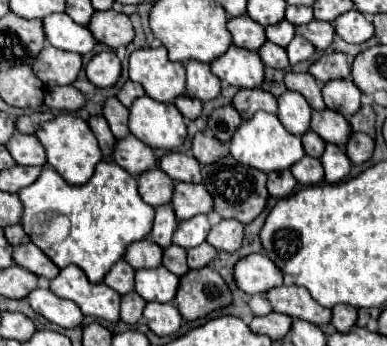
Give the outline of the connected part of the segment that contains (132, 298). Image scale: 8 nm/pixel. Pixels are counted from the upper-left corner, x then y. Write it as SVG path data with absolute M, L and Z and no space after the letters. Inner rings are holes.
M128 292L122 296L122 304L120 304L120 320L126 324L136 324L142 320L142 310L144 310L146 302L140 294L136 292Z

